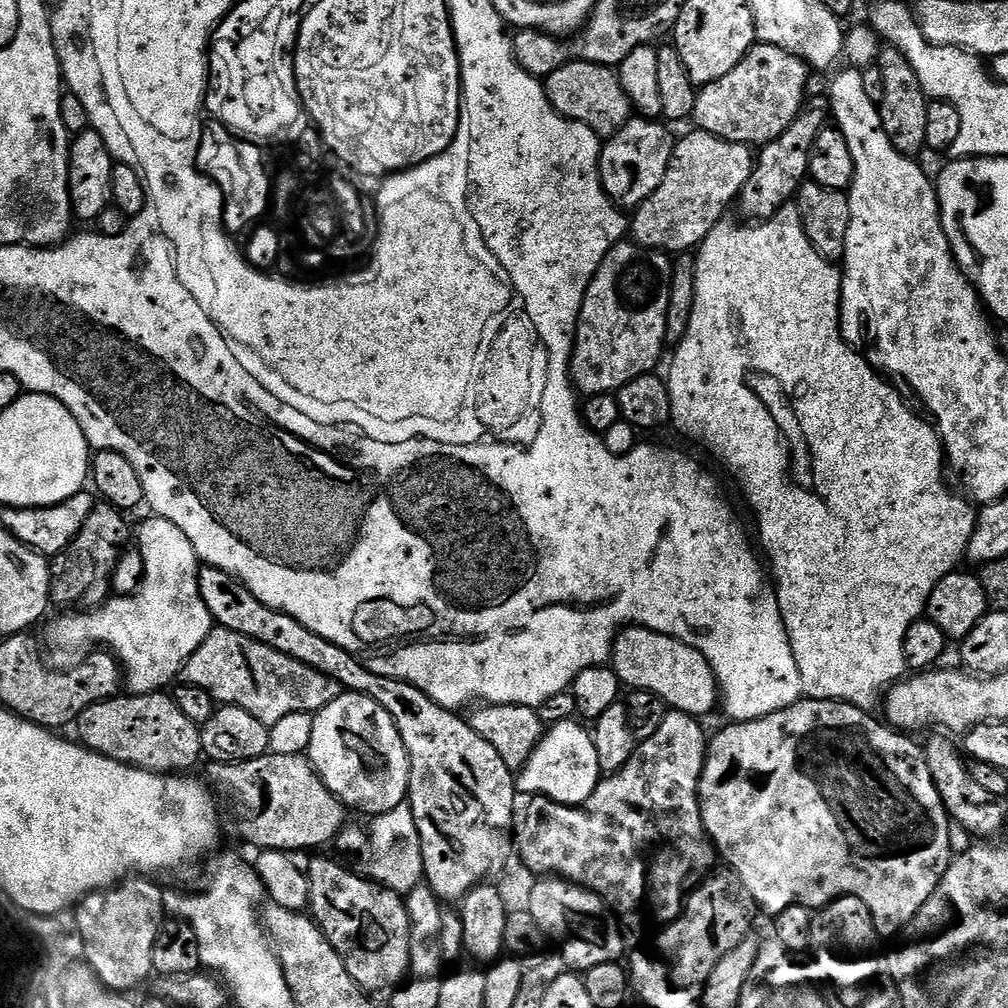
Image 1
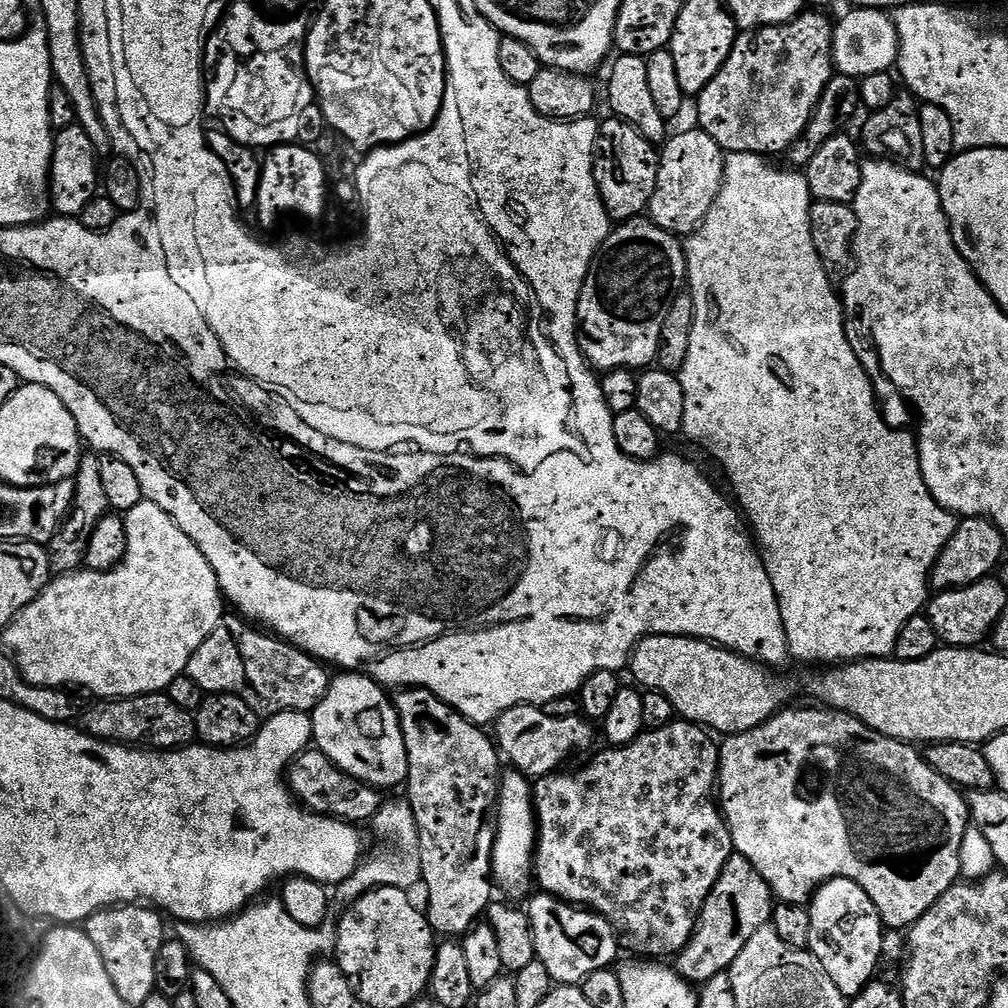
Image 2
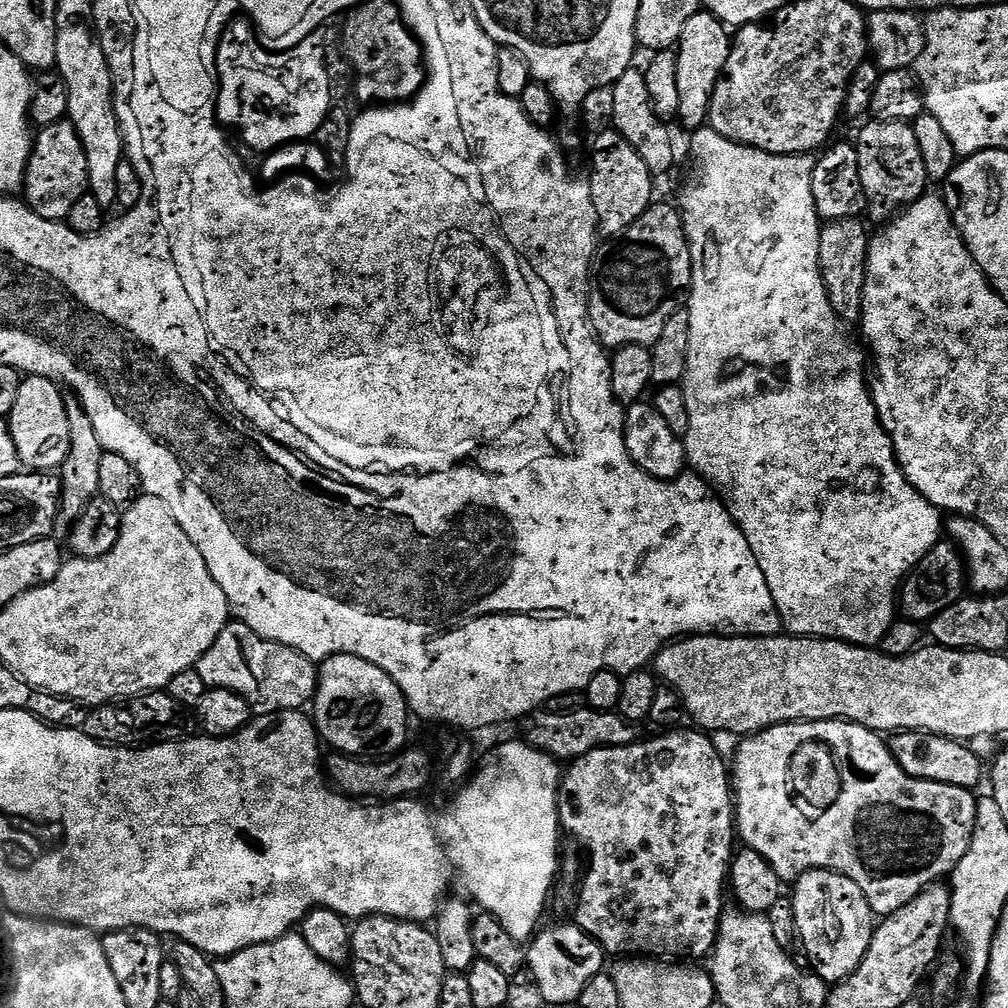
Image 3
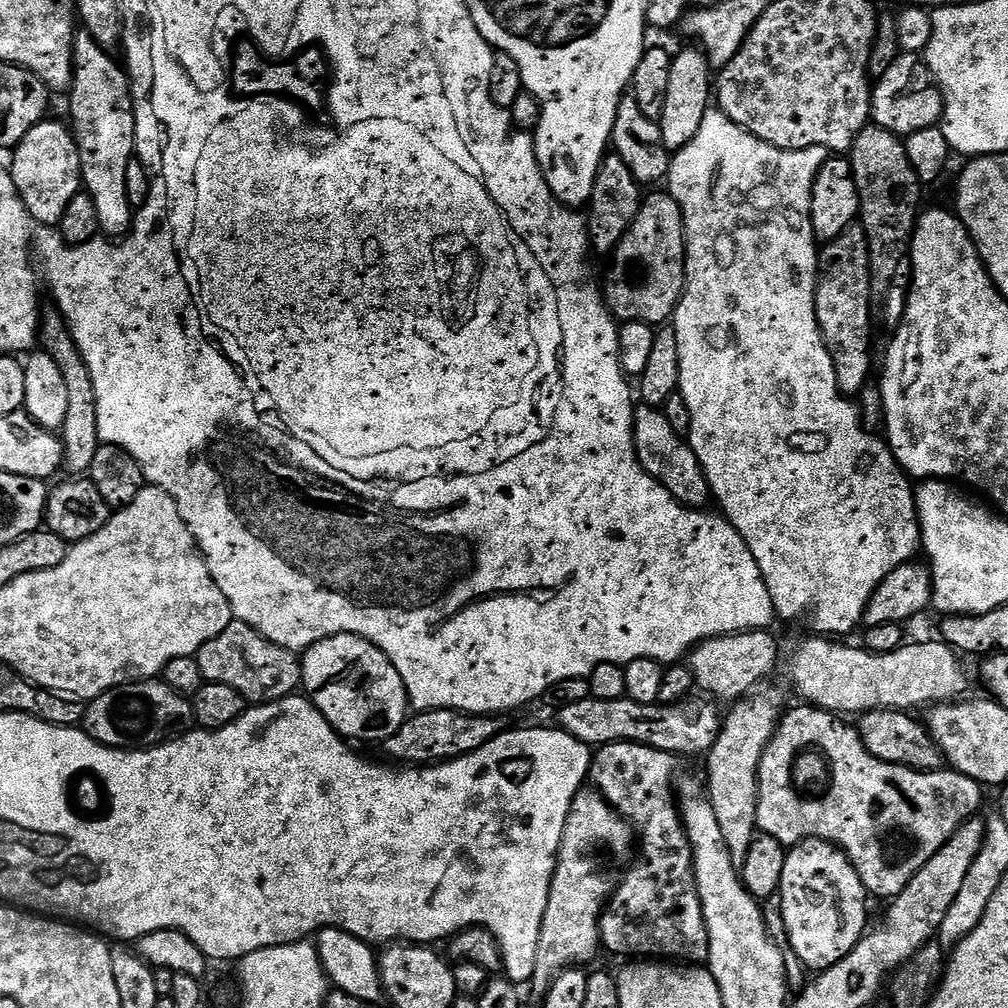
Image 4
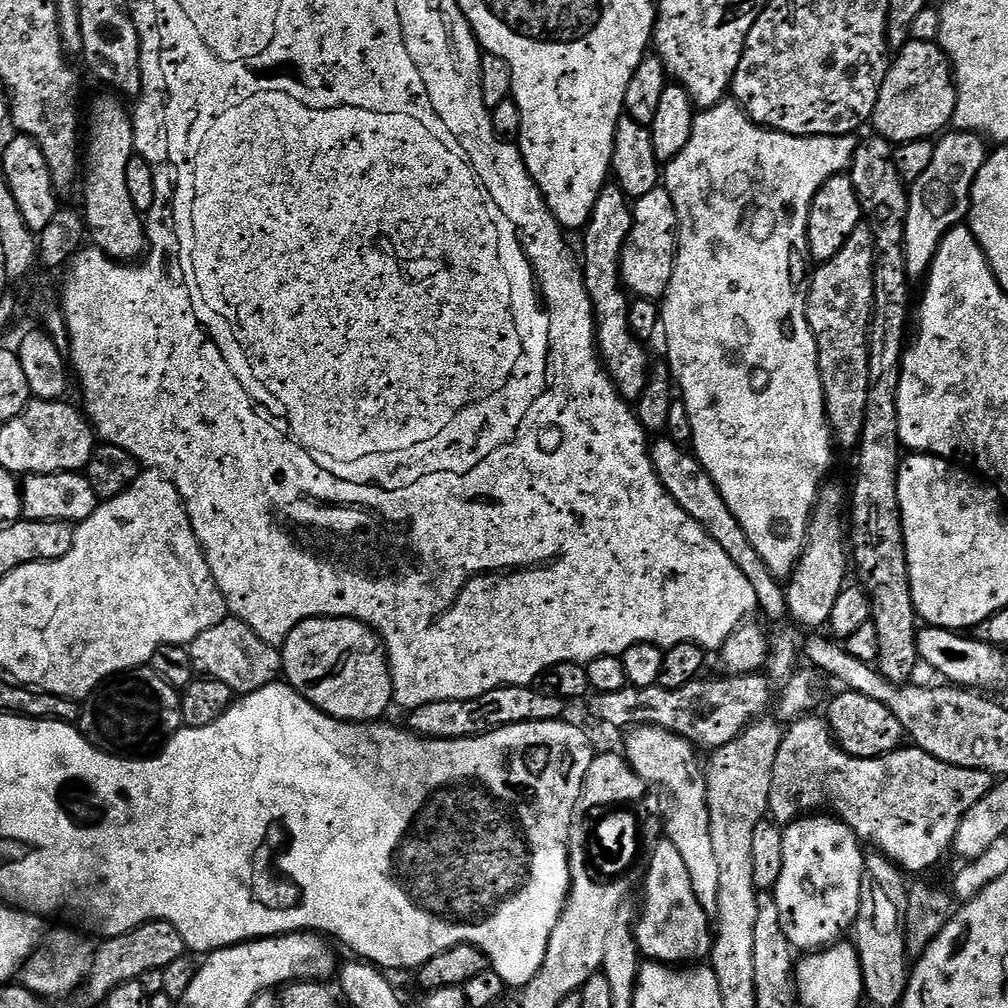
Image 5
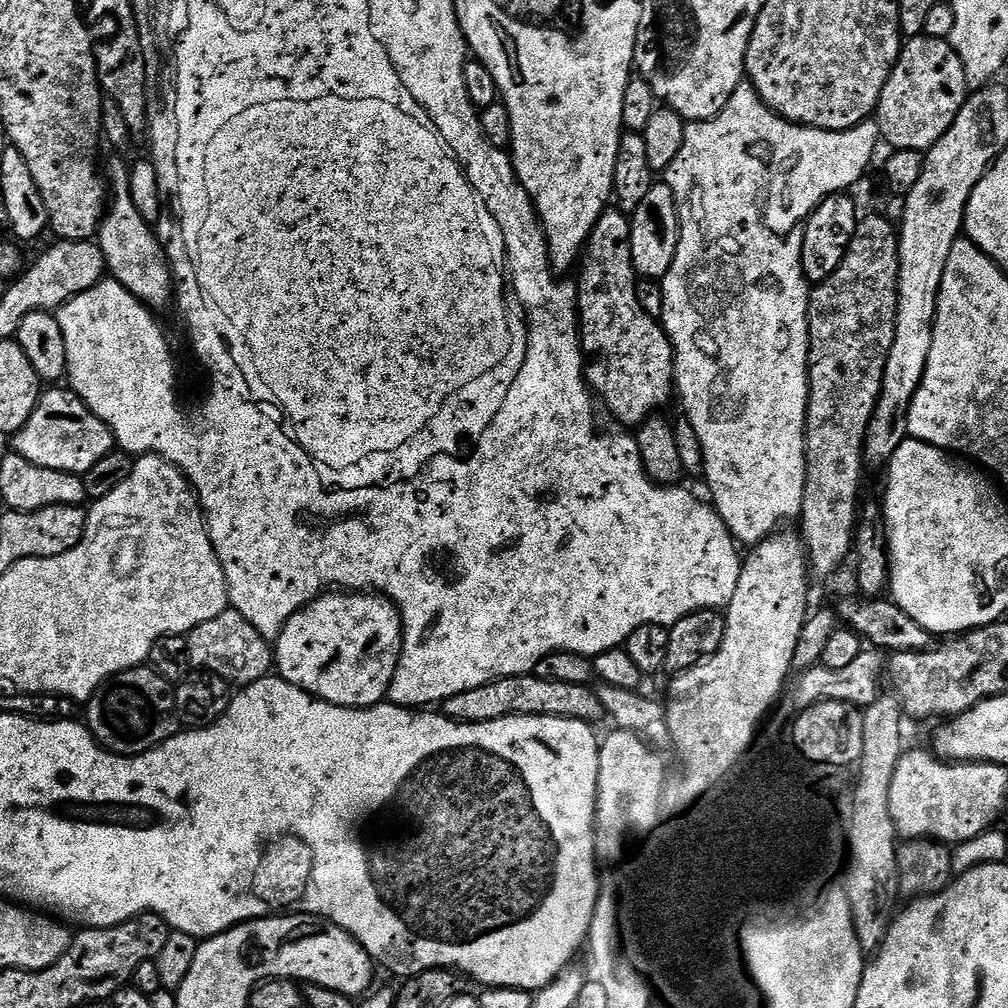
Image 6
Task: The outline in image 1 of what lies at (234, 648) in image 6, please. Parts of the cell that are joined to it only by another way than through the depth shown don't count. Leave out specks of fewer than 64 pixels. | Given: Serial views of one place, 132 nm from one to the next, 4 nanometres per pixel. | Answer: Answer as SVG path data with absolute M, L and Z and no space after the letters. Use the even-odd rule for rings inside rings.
M213 627L202 646L184 663L183 683L202 686L221 705L233 704L250 710L258 722L269 726L282 722L286 714L317 713L341 694L334 678L326 678L318 670L274 650L257 640L234 634L234 630Z

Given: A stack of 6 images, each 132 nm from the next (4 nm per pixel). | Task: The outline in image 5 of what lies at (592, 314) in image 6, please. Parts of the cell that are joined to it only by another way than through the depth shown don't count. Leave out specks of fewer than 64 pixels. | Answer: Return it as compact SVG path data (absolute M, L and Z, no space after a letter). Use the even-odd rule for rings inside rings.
M609 183L598 194L598 202L592 211L592 217L582 229L584 235L584 256L582 252L582 271L586 290L592 299L592 306L596 313L596 347L599 351L601 361L621 396L629 402L640 399L642 390L648 385L650 375L650 363L648 364L648 352L641 340L633 334L628 321L628 306L630 303L629 293L626 291L620 279L620 255L624 249L626 238L632 229L632 204L629 197L625 196L619 184Z

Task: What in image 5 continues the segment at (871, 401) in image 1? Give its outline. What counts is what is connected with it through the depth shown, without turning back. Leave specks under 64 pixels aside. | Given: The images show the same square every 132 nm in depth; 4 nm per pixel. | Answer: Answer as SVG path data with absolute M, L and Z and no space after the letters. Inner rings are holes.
M725 98L713 108L697 111L690 142L686 142L686 150L682 150L682 154L669 162L662 172L663 187L668 189L670 198L674 198L674 206L680 216L674 274L662 297L662 336L668 339L666 364L673 381L678 385L679 395L680 392L684 395L682 406L688 412L687 427L692 428L691 451L713 479L734 518L746 532L751 545L761 555L762 562L777 578L791 576L796 563L800 561L800 555L804 553L804 545L808 543L808 524L812 521L816 501L822 495L820 479L832 468L832 448L834 449L834 433L828 425L828 411L820 377L820 355L808 321L808 293L805 285L792 280L792 268L804 268L810 264L808 215L812 199L827 180L851 169L852 155L856 153L857 143L855 135L791 136L785 132L774 132L771 128L762 128L744 113L744 109L735 99Z

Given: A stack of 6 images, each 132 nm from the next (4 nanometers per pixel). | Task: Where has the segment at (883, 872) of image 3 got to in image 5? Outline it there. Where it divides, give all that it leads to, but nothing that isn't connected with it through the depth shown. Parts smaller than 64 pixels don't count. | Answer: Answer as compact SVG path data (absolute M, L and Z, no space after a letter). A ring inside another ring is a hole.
M809 714L795 721L785 731L784 741L782 746L778 746L778 758L774 758L774 774L770 778L770 802L768 803L768 811L771 819L775 820L781 826L787 826L794 820L801 819L802 814L816 814L821 810L828 810L834 813L837 820L843 824L849 824L856 831L857 836L861 841L868 840L879 851L883 852L888 859L893 860L900 869L905 873L920 872L916 874L924 874L927 868L932 868L944 856L944 851L947 853L952 847L952 840L956 837L958 830L958 822L966 814L966 810L970 810L970 806L974 806L974 802L978 802L986 793L994 786L994 776L988 772L983 772L978 769L964 769L962 766L948 765L944 761L939 761L938 758L932 757L930 754L923 752L915 746L901 746L896 751L891 752L888 756L880 756L876 760L863 760L862 758L854 758L850 754L846 754L836 743L836 738L832 734L832 729L829 728L827 719L816 717L816 714Z

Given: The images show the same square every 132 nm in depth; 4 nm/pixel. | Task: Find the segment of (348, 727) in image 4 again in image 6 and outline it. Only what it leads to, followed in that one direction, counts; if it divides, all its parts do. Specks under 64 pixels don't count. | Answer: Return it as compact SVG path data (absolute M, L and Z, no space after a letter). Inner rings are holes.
M332 590L327 594L321 594L315 600L311 600L307 606L298 609L294 615L284 623L284 629L274 641L274 668L280 679L295 688L300 688L309 696L323 700L326 704L333 704L338 708L372 708L376 704L385 703L388 687L392 684L392 671L400 661L400 642L402 629L400 627L400 614L396 605L391 600L385 600L379 594L345 594L340 590Z

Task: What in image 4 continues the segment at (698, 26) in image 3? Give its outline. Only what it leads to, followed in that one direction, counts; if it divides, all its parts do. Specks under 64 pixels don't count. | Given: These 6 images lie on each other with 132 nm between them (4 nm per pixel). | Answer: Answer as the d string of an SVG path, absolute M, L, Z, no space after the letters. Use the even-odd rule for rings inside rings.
M688 47L692 48L684 48L680 53L677 51L672 57L670 87L666 89L666 106L662 106L662 118L658 121L662 130L662 142L666 142L666 150L670 154L681 152L692 141L694 134L698 134L698 130L702 127L702 118L706 118L709 107L714 100L713 69L709 68L708 60L704 57L704 53L699 47Z

